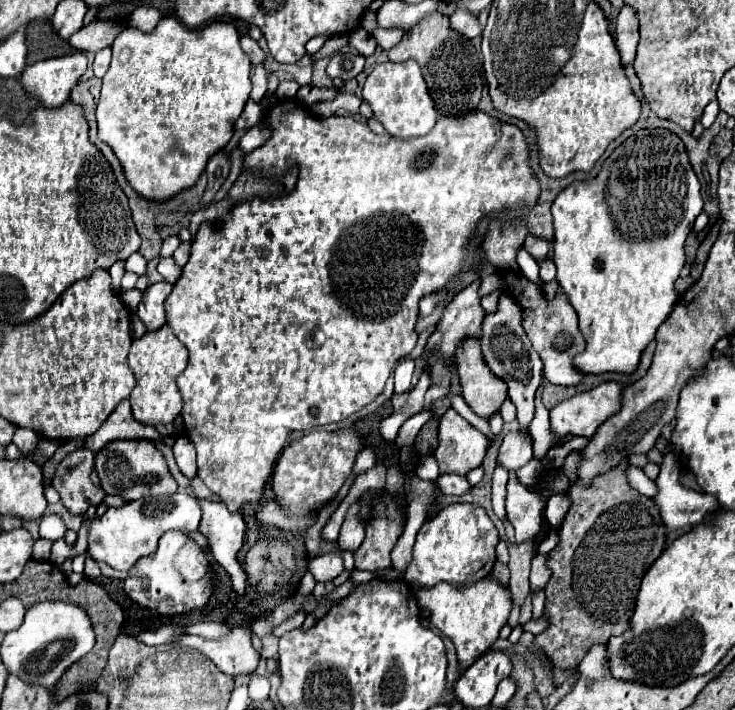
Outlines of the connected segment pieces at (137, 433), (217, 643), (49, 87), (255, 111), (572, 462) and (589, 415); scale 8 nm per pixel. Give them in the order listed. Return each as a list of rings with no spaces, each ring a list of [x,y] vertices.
[[[122,400],[120,406],[110,414],[110,418],[98,428],[96,434],[86,438],[86,446],[90,450],[100,450],[106,442],[120,440],[120,438],[144,438],[144,440],[158,440],[160,434],[154,430],[154,426],[142,424],[132,416],[130,402]]]
[[[234,628],[218,640],[208,640],[202,636],[184,636],[174,644],[182,644],[186,648],[202,652],[222,672],[230,676],[254,674],[260,660],[260,652],[254,650],[250,642],[250,634],[244,628]]]
[[[82,52],[44,60],[28,66],[20,76],[20,82],[42,102],[44,108],[58,108],[70,100],[72,88],[86,72],[86,62],[88,58]]]
[[[248,100],[248,104],[246,104],[246,108],[244,108],[242,116],[240,116],[238,120],[236,120],[236,130],[244,130],[244,128],[252,128],[252,126],[256,126],[256,124],[260,122],[260,118],[262,118],[262,112],[260,112],[260,106],[258,106],[256,102]]]
[[[572,452],[568,458],[566,458],[566,462],[564,462],[564,474],[572,480],[572,482],[576,482],[576,466],[578,466],[578,454],[576,452]]]
[[[604,382],[588,392],[560,402],[550,412],[554,434],[592,438],[598,426],[618,412],[620,398],[622,386],[618,382]]]

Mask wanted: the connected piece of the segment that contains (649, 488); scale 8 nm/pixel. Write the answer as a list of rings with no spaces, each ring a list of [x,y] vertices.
[[[636,466],[628,468],[628,476],[630,476],[630,484],[636,486],[640,490],[640,494],[646,494],[652,498],[658,492],[658,486],[654,484],[654,480],[650,480],[640,468],[636,468]]]

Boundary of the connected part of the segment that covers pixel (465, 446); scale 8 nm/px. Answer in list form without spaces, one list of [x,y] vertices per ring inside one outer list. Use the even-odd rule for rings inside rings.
[[[452,408],[440,420],[438,438],[436,460],[440,474],[468,474],[482,464],[488,450],[486,436]]]

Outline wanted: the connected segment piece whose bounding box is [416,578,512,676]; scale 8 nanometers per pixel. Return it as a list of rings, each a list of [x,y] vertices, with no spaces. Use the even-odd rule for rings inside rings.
[[[484,578],[482,582],[476,582],[474,586],[450,586],[450,584],[438,584],[434,588],[426,588],[416,592],[418,604],[422,608],[428,608],[432,612],[432,624],[442,630],[446,636],[452,638],[456,646],[458,656],[458,676],[474,664],[484,652],[490,650],[490,646],[498,640],[500,628],[506,624],[510,614],[510,590],[500,586],[492,578]]]

